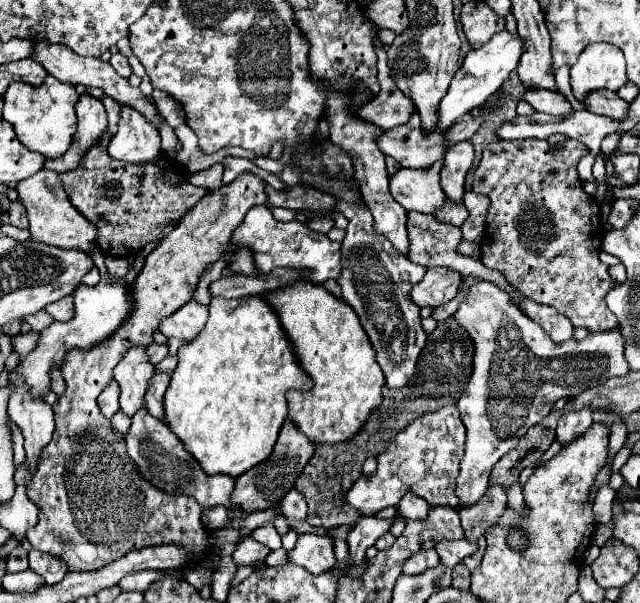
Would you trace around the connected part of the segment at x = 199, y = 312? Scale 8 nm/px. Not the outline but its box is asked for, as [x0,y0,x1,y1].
[160,299,208,341]

